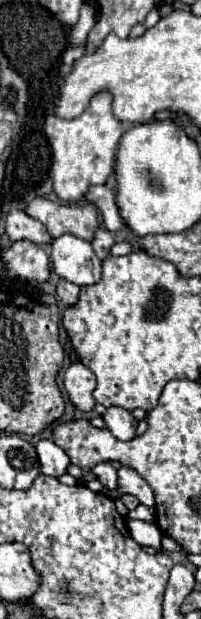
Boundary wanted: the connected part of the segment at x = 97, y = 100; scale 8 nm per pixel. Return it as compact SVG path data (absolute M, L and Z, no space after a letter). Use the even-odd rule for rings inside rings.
M111 94L93 96L89 108L75 120L63 120L53 114L45 116L45 134L53 152L53 190L63 202L79 202L91 186L105 184L113 174L113 158L125 126L111 112Z

